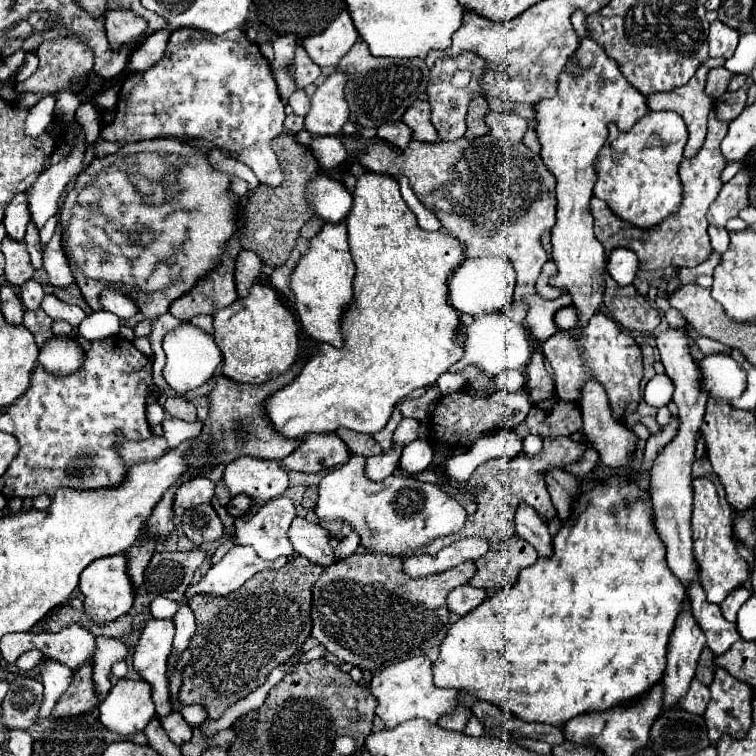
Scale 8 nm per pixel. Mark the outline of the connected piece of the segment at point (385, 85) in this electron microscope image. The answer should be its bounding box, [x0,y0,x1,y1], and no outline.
[337,41,429,129]

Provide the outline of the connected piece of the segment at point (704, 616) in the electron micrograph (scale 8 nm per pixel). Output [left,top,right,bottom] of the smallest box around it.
[691,585,741,655]

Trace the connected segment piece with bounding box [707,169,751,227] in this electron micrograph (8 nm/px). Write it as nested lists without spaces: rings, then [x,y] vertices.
[[[741,169],[731,181],[727,181],[721,187],[719,197],[707,211],[709,225],[723,227],[731,217],[737,217],[737,213],[749,205],[747,197],[749,183],[751,183],[751,173],[747,169]]]

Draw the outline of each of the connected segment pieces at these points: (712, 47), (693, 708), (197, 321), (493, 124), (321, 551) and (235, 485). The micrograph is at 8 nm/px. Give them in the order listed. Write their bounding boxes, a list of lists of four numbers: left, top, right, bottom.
[[709,21,739,59],[679,679,711,715],[189,315,213,333],[485,113,527,143],[289,517,337,569],[223,455,289,505]]

